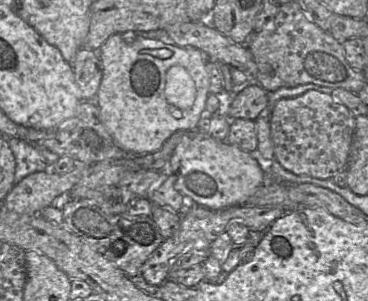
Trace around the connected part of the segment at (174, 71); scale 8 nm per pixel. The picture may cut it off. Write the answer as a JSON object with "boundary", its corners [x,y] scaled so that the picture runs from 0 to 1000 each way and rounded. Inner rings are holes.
{"boundary":[[[329,113],[304,116],[266,166],[280,216],[280,246],[255,339],[272,369],[272,392],[310,475],[329,495],[364,515],[394,515],[432,498],[446,472],[481,435],[527,435],[557,382],[560,332],[568,316],[568,249],[557,213],[565,193],[527,156],[486,156],[446,146],[432,133],[370,123],[356,143],[334,133]],[[451,159],[467,169],[457,196],[432,196],[394,179],[391,163]],[[457,346],[495,365],[489,395],[473,392],[457,369]]]}

